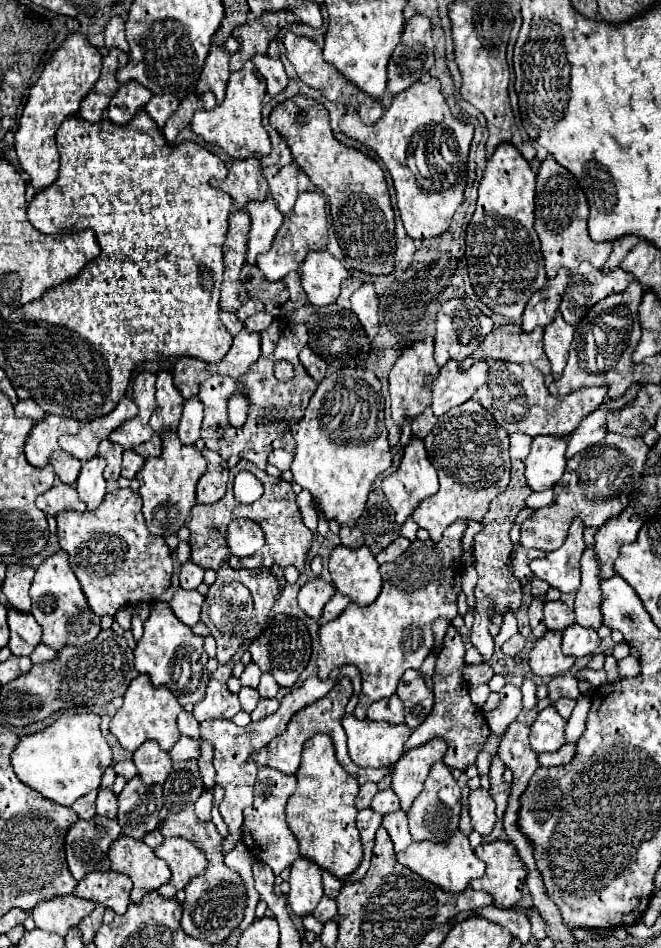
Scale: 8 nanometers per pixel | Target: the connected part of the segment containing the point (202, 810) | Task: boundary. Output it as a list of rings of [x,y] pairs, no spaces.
[[[208,788],[202,792],[202,796],[196,802],[196,816],[200,820],[210,820],[210,810],[212,810],[212,798],[214,798],[214,790]]]

